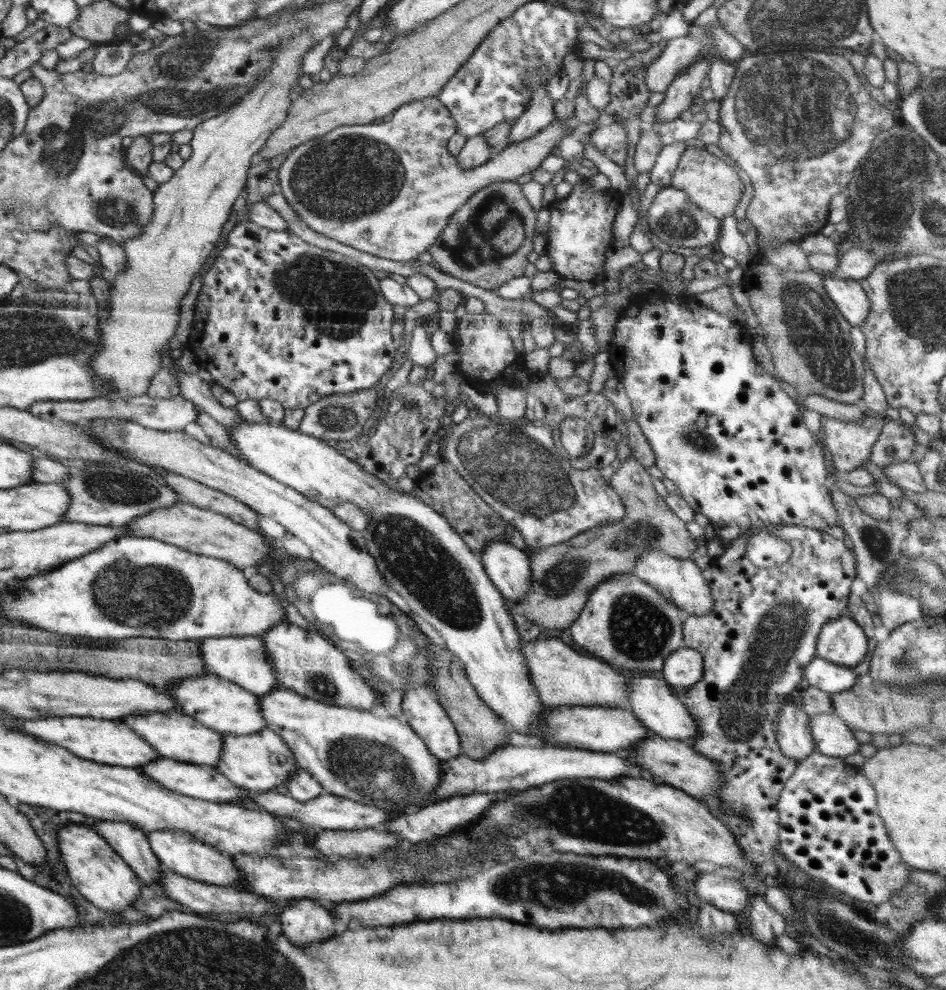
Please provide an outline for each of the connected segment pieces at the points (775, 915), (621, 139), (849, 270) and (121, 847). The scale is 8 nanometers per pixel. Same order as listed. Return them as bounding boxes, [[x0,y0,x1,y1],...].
[[750,895,785,947],[589,122,627,166],[835,244,879,282],[93,820,163,885]]

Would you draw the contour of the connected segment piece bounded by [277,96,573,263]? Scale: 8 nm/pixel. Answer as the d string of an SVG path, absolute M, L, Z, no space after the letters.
M430 96L428 98L406 102L402 106L399 106L393 112L393 118L388 120L388 122L339 126L322 136L315 136L303 142L301 145L296 146L296 148L291 150L290 155L286 157L283 164L280 165L280 168L277 170L279 185L288 204L294 209L298 217L315 233L323 234L328 238L334 239L343 245L350 246L363 253L405 263L412 259L416 260L420 254L428 251L434 245L434 242L440 237L442 231L446 229L448 220L468 202L468 199L473 194L476 194L476 192L482 190L485 186L490 186L496 181L515 181L518 177L530 172L530 170L536 170L541 165L541 162L551 155L552 150L556 148L556 145L564 138L565 132L567 132L572 125L573 123L569 125L566 124L565 121L555 117L554 121L550 122L550 124L542 128L542 130L539 130L539 133L534 134L534 136L519 143L508 144L505 148L502 148L500 152L489 157L489 159L480 166L463 169L457 163L456 157L447 148L448 140L457 132L456 121L452 118L451 112L440 102L440 99L436 96Z

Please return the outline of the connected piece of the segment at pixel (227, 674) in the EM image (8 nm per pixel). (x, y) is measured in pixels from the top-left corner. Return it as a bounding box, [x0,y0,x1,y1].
[200,636,280,696]

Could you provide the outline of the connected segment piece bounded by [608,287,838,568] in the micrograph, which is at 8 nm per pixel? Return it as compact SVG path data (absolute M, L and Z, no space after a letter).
M650 287L644 289L634 300L619 312L615 333L611 336L609 352L611 364L615 371L622 374L620 384L624 385L625 393L632 403L633 417L647 438L649 445L655 454L655 465L662 471L665 478L672 480L678 487L678 494L691 507L694 512L704 514L709 524L714 528L715 536L720 538L726 546L731 540L742 536L744 538L744 553L752 564L759 568L771 568L784 564L792 554L792 547L784 539L780 539L776 533L768 532L766 528L778 528L788 525L802 525L811 529L823 531L824 528L835 526L838 516L832 503L832 496L826 482L827 471L825 469L823 445L820 437L815 436L804 423L802 411L797 401L792 399L780 388L780 384L772 375L756 363L753 348L753 336L744 328L744 323L725 315L710 306L704 306L689 295L669 296L665 289Z

